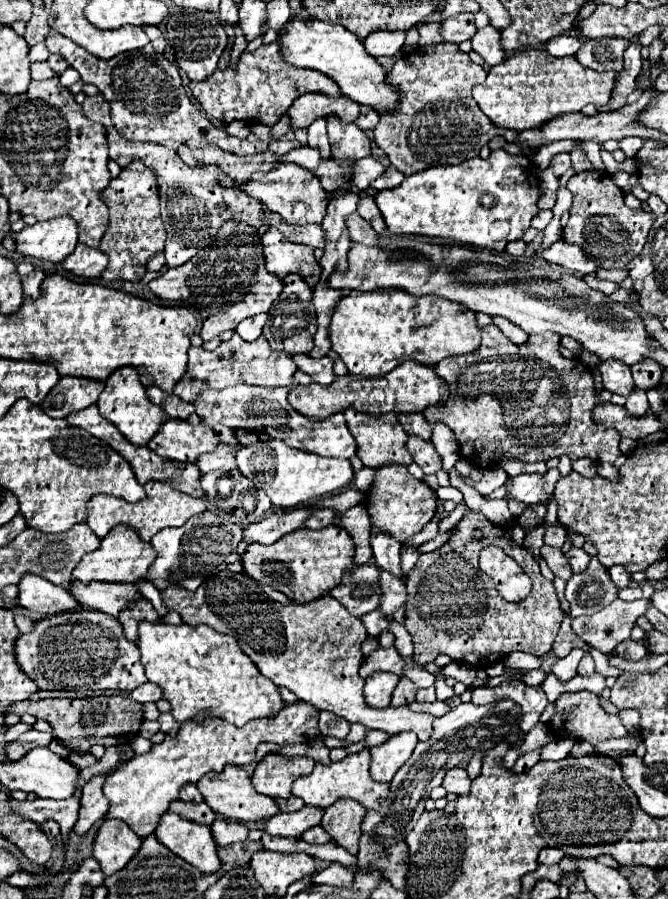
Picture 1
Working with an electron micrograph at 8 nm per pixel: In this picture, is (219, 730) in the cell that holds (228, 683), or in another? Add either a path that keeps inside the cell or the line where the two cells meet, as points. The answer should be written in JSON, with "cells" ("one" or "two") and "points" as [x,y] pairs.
{"cells":"two","points":[[181,724],[193,720],[203,723],[209,718],[218,718],[240,728],[256,719],[275,717],[287,705]]}

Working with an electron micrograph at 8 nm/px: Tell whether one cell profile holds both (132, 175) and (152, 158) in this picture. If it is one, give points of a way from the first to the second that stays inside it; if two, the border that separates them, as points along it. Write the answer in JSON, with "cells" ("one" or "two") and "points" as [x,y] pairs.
{"cells":"two","points":[[121,168],[128,166],[132,161],[140,160],[156,176],[158,195],[160,196],[161,218],[166,230],[164,249]]}

